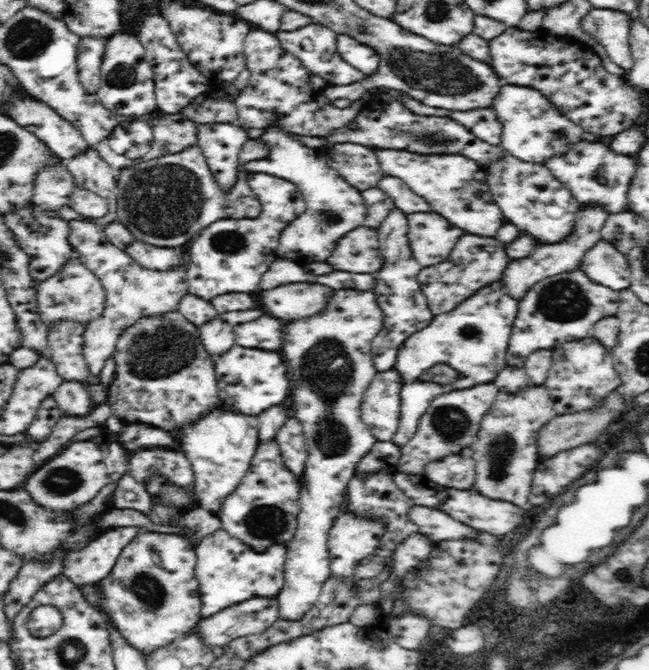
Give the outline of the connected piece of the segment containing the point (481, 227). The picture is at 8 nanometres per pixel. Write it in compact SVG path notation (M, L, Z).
M374 148L382 172L402 178L418 196L432 204L432 210L448 218L458 229L482 237L496 237L502 224L508 220L494 202L485 166L460 154L422 156L406 150Z

